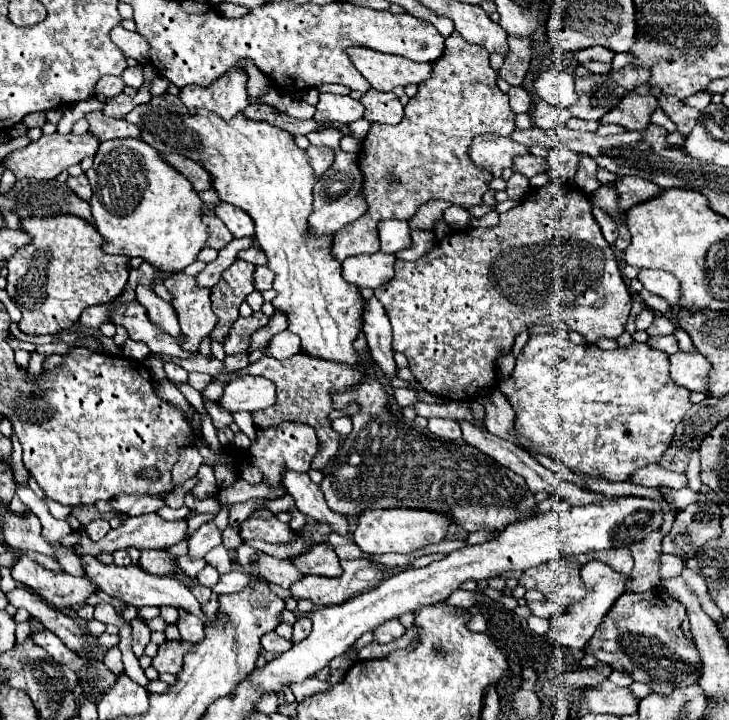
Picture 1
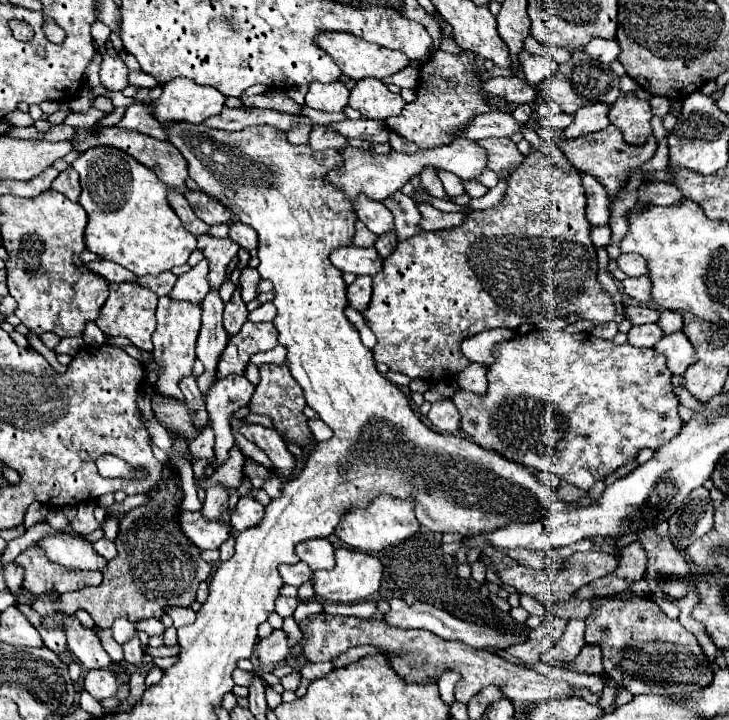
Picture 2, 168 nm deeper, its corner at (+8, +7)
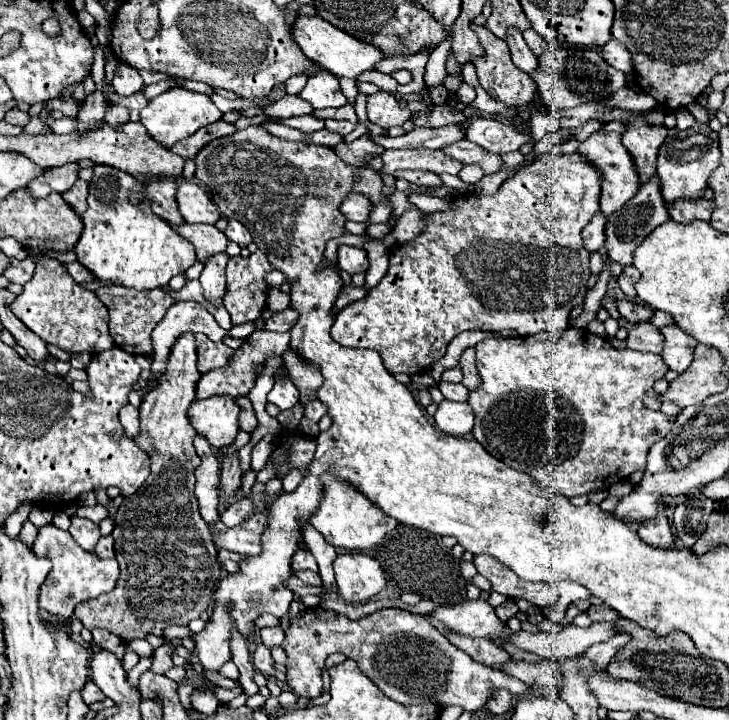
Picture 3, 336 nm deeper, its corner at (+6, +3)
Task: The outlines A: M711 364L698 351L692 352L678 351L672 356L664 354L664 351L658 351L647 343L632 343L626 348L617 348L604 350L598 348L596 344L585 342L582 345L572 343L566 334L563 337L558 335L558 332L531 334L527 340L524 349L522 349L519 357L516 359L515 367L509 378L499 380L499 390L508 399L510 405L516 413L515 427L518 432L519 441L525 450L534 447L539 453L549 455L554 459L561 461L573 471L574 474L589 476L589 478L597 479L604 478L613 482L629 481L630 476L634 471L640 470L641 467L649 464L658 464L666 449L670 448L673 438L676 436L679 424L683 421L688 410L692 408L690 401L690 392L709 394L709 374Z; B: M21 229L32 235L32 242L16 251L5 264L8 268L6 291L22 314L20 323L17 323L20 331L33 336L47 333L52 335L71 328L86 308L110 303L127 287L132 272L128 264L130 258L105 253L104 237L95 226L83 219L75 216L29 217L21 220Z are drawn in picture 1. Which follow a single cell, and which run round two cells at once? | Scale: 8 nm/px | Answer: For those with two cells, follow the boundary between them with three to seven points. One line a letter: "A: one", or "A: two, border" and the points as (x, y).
A: two, border (669, 356), (669, 376), (690, 391)
B: one

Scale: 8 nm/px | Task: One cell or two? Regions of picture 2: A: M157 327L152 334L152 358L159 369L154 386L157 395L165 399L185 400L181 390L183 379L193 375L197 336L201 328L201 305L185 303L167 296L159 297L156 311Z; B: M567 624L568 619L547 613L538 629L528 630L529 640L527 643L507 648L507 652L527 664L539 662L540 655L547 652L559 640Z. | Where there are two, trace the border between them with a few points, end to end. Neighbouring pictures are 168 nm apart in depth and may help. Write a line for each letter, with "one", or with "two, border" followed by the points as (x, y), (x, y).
A: one
B: one

